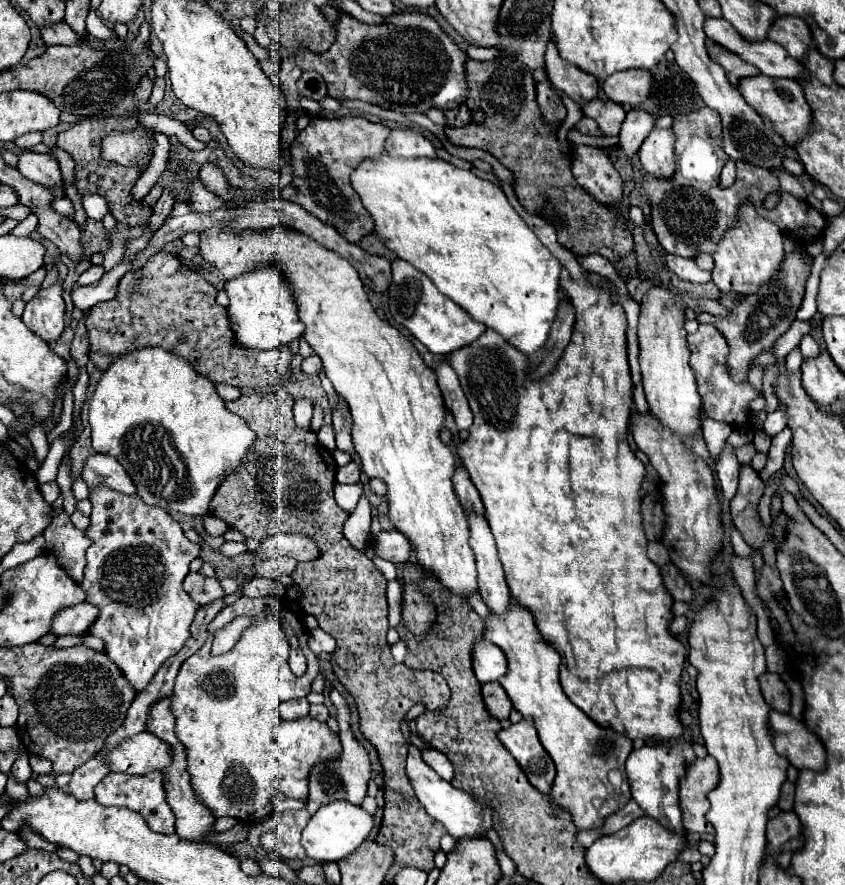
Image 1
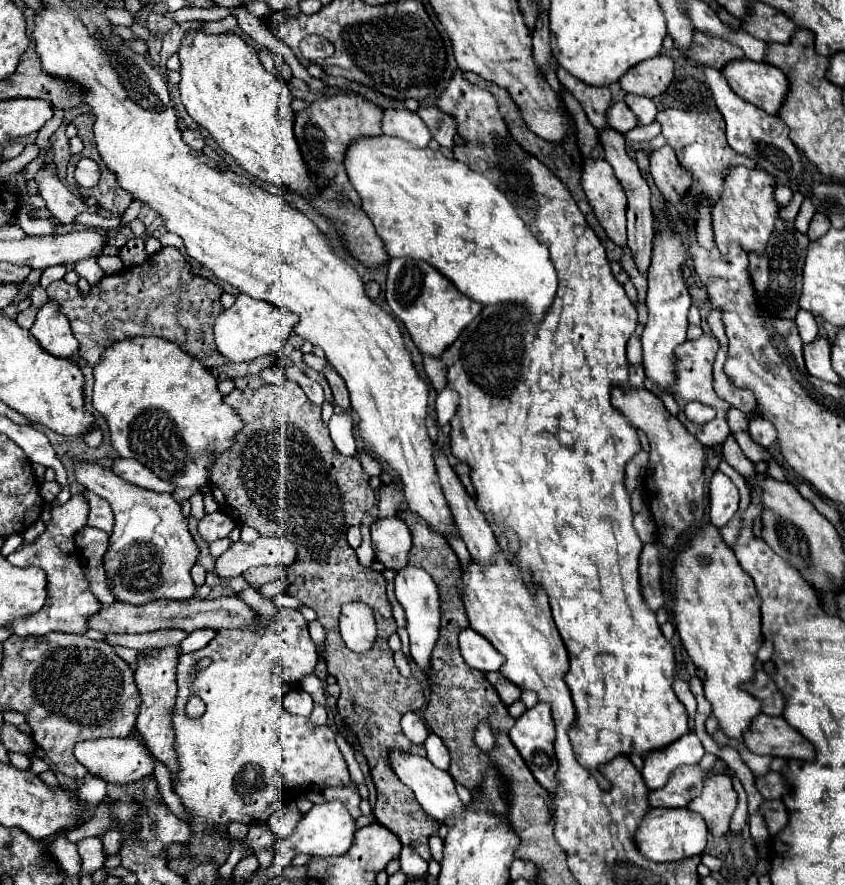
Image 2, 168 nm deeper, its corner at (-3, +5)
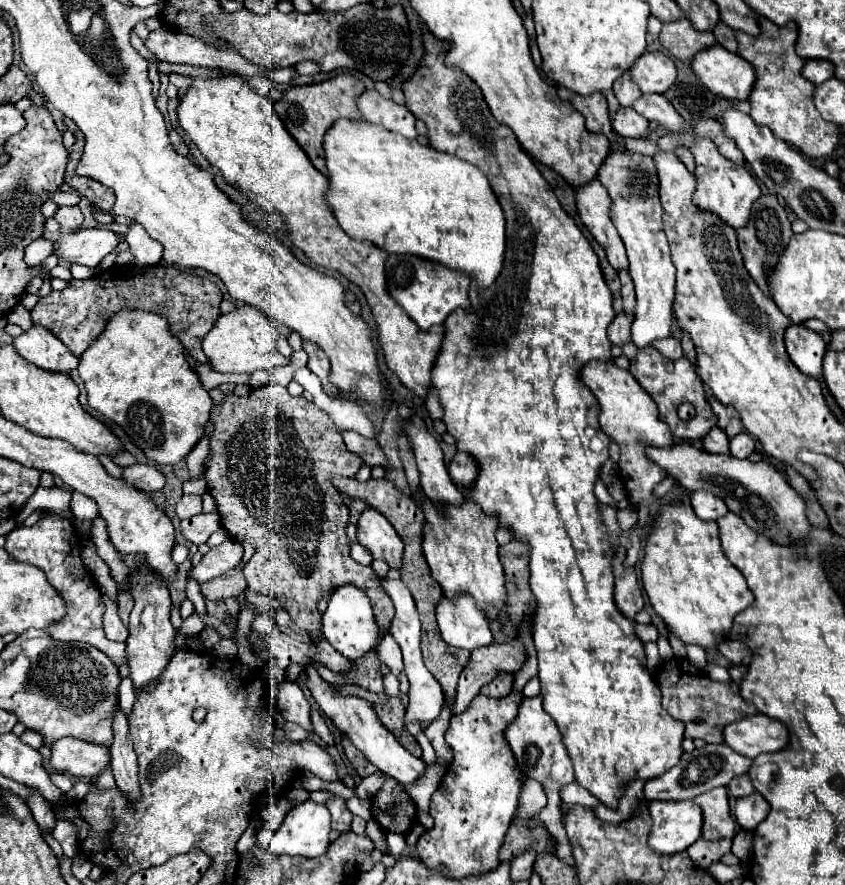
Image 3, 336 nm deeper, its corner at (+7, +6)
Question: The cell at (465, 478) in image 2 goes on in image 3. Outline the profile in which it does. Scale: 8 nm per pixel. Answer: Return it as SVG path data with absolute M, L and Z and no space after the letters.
M457 452L449 464L449 476L453 478L453 482L459 482L463 486L469 486L477 478L477 470L477 460L467 452Z

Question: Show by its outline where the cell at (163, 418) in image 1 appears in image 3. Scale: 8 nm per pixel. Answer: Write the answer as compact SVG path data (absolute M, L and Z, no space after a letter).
M125 310L107 320L107 326L79 358L79 376L85 382L89 404L105 418L123 426L131 440L155 464L177 464L203 438L211 414L211 396L203 390L195 370L187 364L183 344L171 334L169 322L153 312Z

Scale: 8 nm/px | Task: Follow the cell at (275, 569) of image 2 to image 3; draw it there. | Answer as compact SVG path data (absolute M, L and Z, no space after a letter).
M233 568L225 574L221 574L219 578L207 580L201 584L201 594L205 600L225 600L231 596L239 596L243 594L247 588L247 582L243 578L243 572Z

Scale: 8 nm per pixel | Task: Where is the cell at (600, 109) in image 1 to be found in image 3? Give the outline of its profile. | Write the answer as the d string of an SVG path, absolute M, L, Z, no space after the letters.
M619 108L617 116L613 120L613 128L617 134L621 136L629 136L629 138L649 138L651 130L649 130L649 122L639 116L633 108Z

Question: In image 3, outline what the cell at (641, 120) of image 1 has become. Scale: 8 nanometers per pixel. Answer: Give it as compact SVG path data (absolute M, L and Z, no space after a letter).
M627 70L621 78L617 78L617 82L613 84L613 92L615 92L617 100L621 102L621 106L631 106L631 104L641 96L641 90L639 90L639 86L633 82L629 70Z

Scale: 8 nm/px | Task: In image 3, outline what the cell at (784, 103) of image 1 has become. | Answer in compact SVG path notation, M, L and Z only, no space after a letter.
M715 44L691 60L693 74L713 94L729 100L745 100L755 82L755 70L737 54Z

